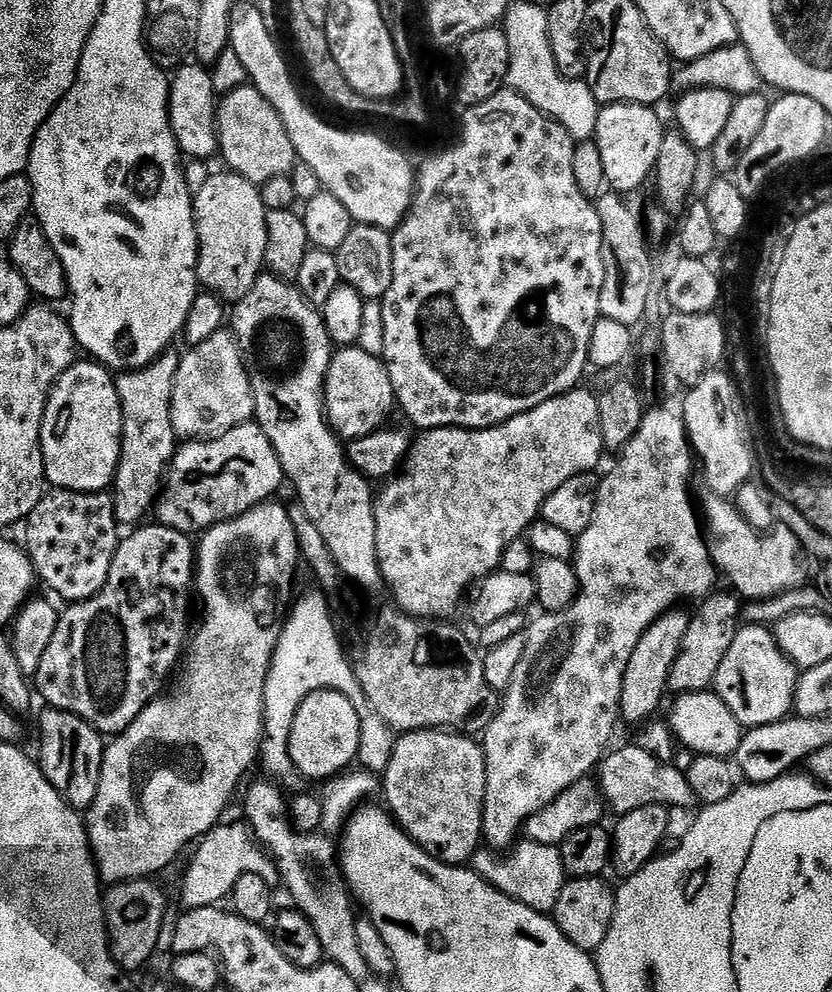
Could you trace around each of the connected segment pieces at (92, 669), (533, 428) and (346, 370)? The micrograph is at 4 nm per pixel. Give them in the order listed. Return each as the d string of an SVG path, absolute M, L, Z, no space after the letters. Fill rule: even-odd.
M148 522L143 526L137 527L135 530L123 537L120 545L116 547L114 554L114 562L110 566L110 578L106 582L106 586L97 596L91 596L88 600L72 602L67 605L68 609L60 612L60 621L54 630L54 638L50 640L50 646L46 648L46 654L42 656L39 668L34 677L34 686L37 695L45 701L47 707L57 708L63 712L74 714L78 718L82 718L91 728L96 729L101 734L119 734L125 732L127 728L134 722L134 718L138 718L138 714L142 714L142 710L148 707L157 696L165 691L166 685L169 683L168 675L172 671L177 671L178 665L181 663L182 657L186 652L186 645L190 640L190 624L188 628L188 599L193 599L194 585L196 582L196 550L197 545L194 543L193 537L186 532L179 532L173 528L168 528L159 522Z
M573 390L564 392L561 396L550 398L542 402L529 412L523 412L521 416L515 416L507 420L505 424L496 424L493 428L430 428L423 434L415 437L412 451L402 471L387 485L384 493L375 497L376 502L376 529L378 530L378 558L380 569L384 575L384 583L387 591L392 591L395 607L408 616L418 616L421 620L439 620L452 618L452 615L460 608L460 599L468 592L468 587L479 585L487 576L501 567L504 551L510 542L521 539L528 529L536 523L543 513L546 498L575 476L581 476L583 472L592 472L600 464L600 459L606 456L604 447L604 435L600 429L600 402L594 395L588 392Z
M344 346L333 355L324 383L324 406L333 432L351 442L379 432L389 423L392 411L397 411L394 386L383 359L366 354L358 346Z

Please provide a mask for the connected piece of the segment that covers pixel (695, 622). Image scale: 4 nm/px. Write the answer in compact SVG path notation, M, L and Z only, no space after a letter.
M713 591L697 607L701 608L697 610L696 616L694 612L689 619L682 650L668 675L669 693L707 692L715 685L718 666L722 666L722 658L726 658L726 650L730 650L736 631L742 626L741 597L731 591L720 591Z

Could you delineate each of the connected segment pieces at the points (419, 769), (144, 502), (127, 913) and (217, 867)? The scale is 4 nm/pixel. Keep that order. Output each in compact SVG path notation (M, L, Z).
M438 728L405 732L382 774L387 811L422 851L444 864L467 865L482 844L486 762L483 747L472 740L471 735Z
M169 350L144 368L124 370L115 377L122 406L122 446L114 481L117 525L140 526L153 515L169 467L176 457L178 437L172 421L172 399L180 358L179 351Z
M152 878L125 880L123 884L111 885L103 893L112 959L128 974L133 974L132 972L138 971L139 968L148 968L157 955L158 934L162 930L164 916L170 912L170 906L156 882Z
M238 822L221 823L199 841L182 882L182 906L185 909L219 905L222 902L220 900L225 901L231 895L235 882L243 874L255 874L265 879L266 884L272 889L277 889L281 885L277 864L261 848L247 823Z

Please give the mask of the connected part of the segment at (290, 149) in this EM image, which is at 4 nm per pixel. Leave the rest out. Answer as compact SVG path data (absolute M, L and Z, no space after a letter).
M245 86L227 93L219 101L216 113L216 131L220 138L219 155L229 169L237 172L256 185L266 183L270 178L278 178L291 173L298 163L294 146L290 142L290 134L282 122L282 118L262 98L257 88Z

